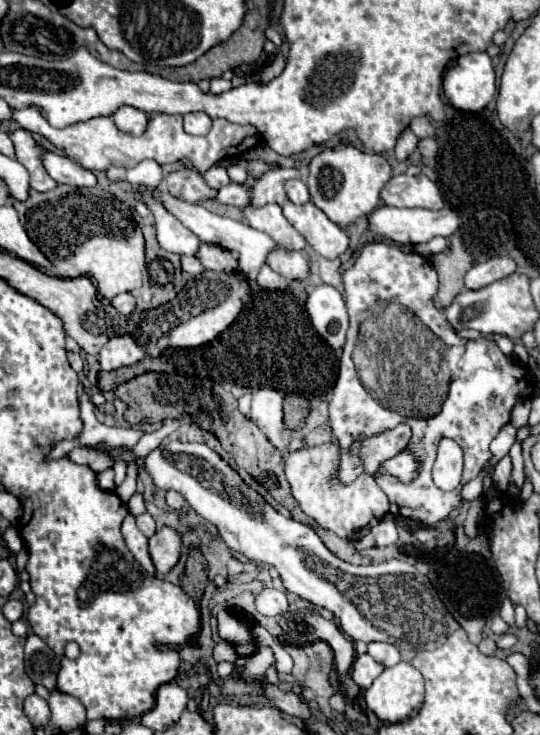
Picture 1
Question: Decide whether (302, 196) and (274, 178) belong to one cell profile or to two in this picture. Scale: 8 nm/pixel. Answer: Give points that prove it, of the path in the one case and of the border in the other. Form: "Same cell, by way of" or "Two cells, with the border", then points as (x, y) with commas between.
Two cells, with the border (288, 200), (287, 194), (284, 190), (284, 184), (289, 179), (298, 179), (302, 177)

